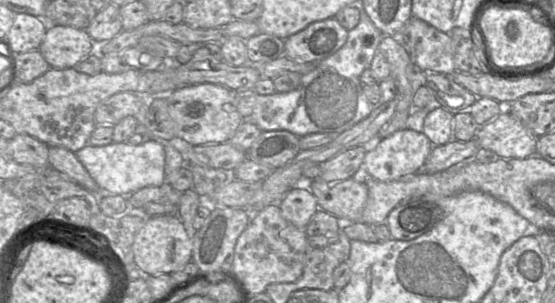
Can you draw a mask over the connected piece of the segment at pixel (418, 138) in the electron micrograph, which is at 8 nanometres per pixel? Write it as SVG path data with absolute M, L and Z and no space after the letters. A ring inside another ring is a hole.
M411 129L396 131L383 139L376 139L373 145L369 144L361 165L361 172L379 181L394 181L408 174L422 169L428 158L433 144L423 132Z

